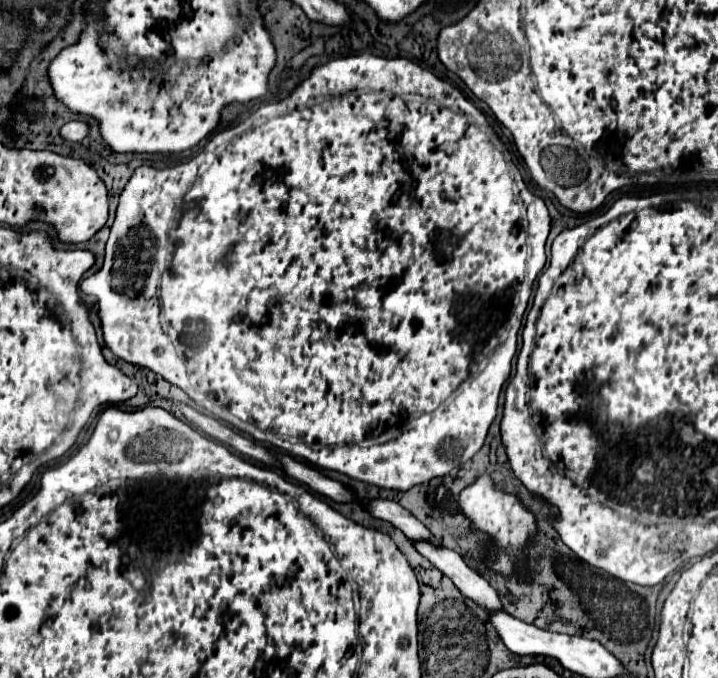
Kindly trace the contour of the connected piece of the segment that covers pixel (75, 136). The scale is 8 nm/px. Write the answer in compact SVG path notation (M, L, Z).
M70 121L60 129L60 135L68 141L82 141L88 135L88 123L86 121Z

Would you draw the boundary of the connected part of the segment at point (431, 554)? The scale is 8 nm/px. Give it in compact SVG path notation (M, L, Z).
M414 543L414 547L418 551L422 551L422 555L426 559L430 559L430 563L440 569L446 577L452 579L452 583L458 587L458 591L462 591L462 595L470 601L474 601L476 605L480 605L484 611L498 611L498 607L502 607L496 591L490 587L490 583L476 573L474 569L470 569L464 559L450 549L436 549L430 543Z

